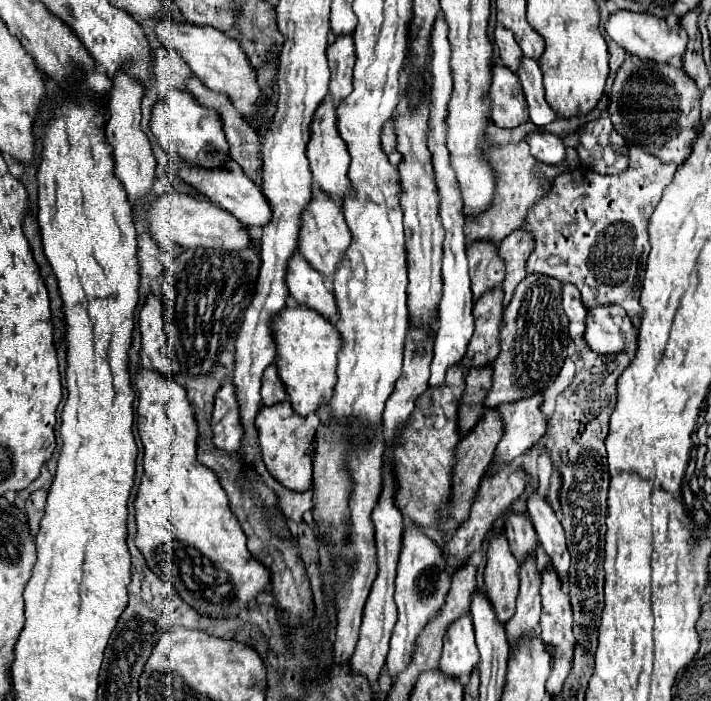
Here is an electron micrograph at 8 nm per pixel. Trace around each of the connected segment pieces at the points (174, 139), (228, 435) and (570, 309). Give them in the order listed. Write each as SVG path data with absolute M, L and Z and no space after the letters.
M172 89L164 99L152 107L150 131L154 133L158 145L166 153L182 157L188 165L218 167L228 161L228 143L222 131L222 121L212 109L202 109L202 105L186 91Z
M226 379L216 395L212 413L212 443L226 453L238 453L242 445L242 425L238 421L238 403L234 397L234 385Z
M562 285L562 309L566 311L570 321L584 323L588 311L584 309L580 293L578 293L578 289L574 285Z

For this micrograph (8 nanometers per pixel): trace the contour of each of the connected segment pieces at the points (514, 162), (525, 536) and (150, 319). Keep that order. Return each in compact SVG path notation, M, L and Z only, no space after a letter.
M522 141L518 145L496 145L490 151L486 151L486 161L496 173L496 191L494 191L494 201L490 203L490 209L486 213L480 213L478 217L466 217L464 233L466 241L490 241L490 243L500 243L504 237L508 237L512 231L516 231L522 221L526 219L528 209L546 197L550 191L550 185L558 173L572 171L580 166L580 160L576 148L567 148L568 160L564 166L544 165L530 157L530 147Z
M514 511L510 515L506 515L504 531L506 531L510 549L512 549L514 557L518 559L518 563L522 563L524 557L534 555L534 551L538 547L538 537L536 537L534 525L528 519L528 515L520 515Z
M146 297L138 313L138 329L144 353L152 367L162 373L140 367L134 377L138 393L136 425L144 445L144 475L134 501L138 525L134 543L146 557L148 567L160 579L172 581L180 597L198 613L210 617L238 615L240 609L248 607L250 601L270 585L270 573L250 555L246 535L230 511L226 491L218 483L218 477L196 459L198 429L194 409L190 409L186 389L174 379L178 369L162 329L160 297Z

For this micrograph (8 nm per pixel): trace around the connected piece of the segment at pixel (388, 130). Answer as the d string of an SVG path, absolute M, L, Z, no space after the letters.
M392 119L384 125L384 131L382 131L382 149L388 155L392 165L400 163L402 157L400 157L400 153L396 149L396 131L394 131L394 121Z

